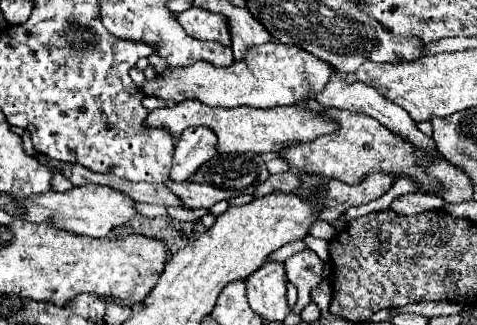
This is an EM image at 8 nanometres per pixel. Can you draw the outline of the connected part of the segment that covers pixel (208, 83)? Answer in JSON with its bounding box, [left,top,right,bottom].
[143,42,335,108]

